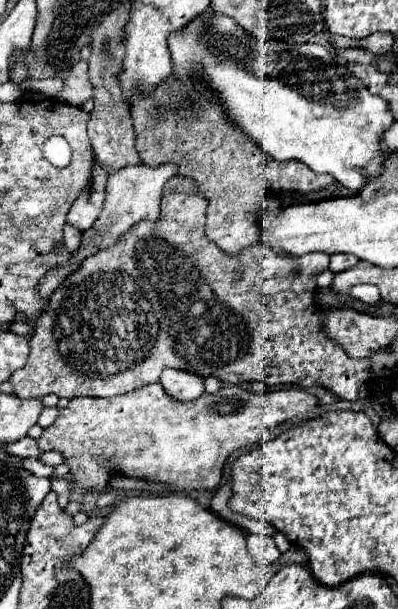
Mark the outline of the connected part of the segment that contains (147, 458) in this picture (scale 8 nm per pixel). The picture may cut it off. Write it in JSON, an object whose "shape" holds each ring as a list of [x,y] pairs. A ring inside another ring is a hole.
{"shape":[[[150,383],[134,391],[124,393],[122,397],[112,399],[72,399],[66,409],[60,409],[58,419],[44,429],[38,439],[40,451],[58,451],[64,455],[64,463],[70,467],[72,481],[90,491],[104,491],[108,479],[114,473],[126,477],[138,477],[154,483],[166,483],[176,491],[214,491],[222,479],[222,465],[230,453],[240,447],[258,443],[264,431],[272,431],[280,423],[292,417],[300,417],[316,409],[316,401],[310,393],[302,389],[272,391],[266,395],[250,393],[242,387],[230,385],[222,387],[218,393],[202,393],[194,401],[172,399],[160,383]]]}

